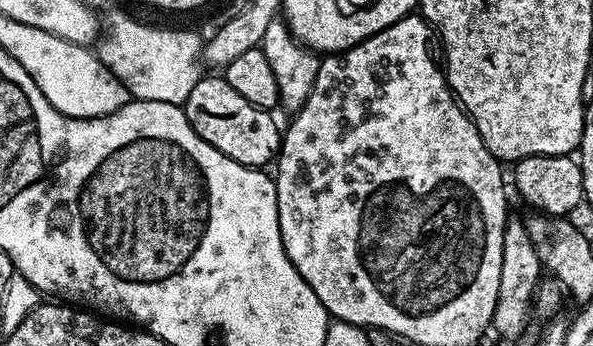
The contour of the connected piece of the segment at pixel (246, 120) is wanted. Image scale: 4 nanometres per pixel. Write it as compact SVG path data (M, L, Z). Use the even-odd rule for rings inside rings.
M201 76L182 108L186 119L190 119L190 127L194 127L196 134L206 139L206 143L222 151L222 155L253 167L264 167L267 161L272 163L277 160L282 140L281 126L276 126L269 110L255 109L247 99L238 95L238 91L234 91L223 76Z

